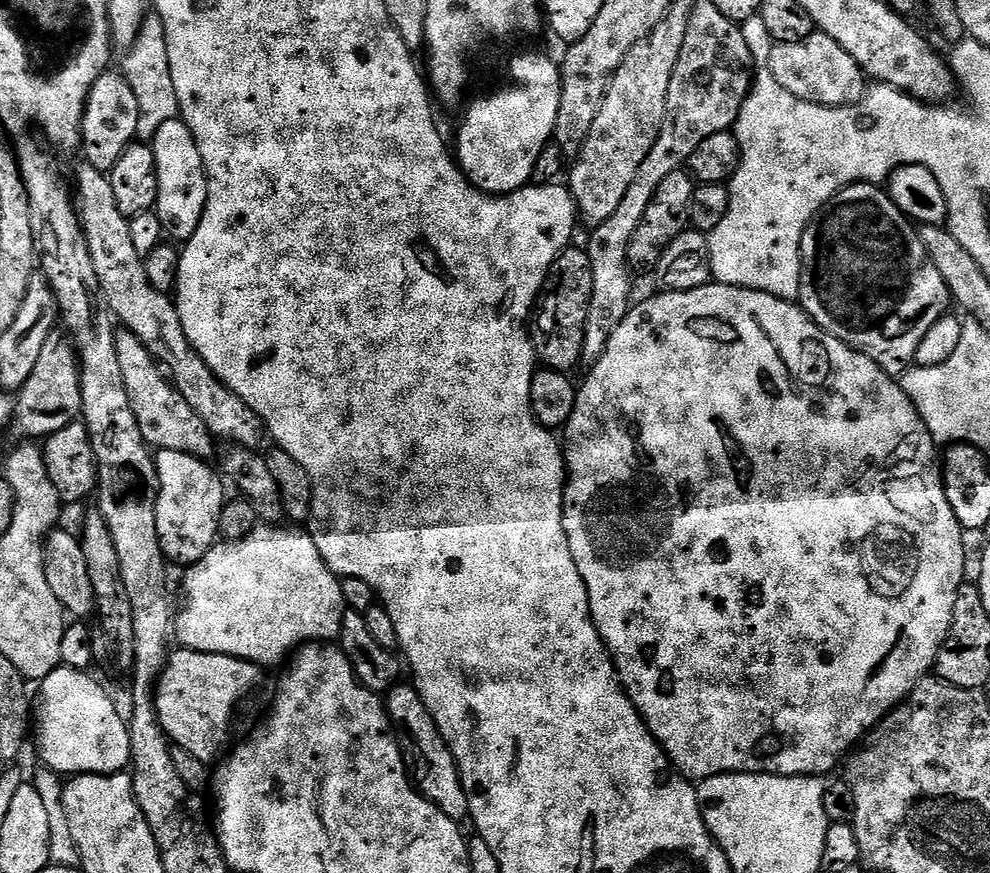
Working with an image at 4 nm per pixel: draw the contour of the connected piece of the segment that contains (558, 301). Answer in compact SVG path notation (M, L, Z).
M576 247L565 248L550 266L530 317L532 348L536 351L537 361L556 372L571 373L572 367L581 363L583 354L584 331L592 297L592 267L587 251Z

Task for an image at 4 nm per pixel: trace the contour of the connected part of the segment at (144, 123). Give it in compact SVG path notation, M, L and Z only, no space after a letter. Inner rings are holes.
M148 14L141 22L137 37L134 42L123 53L124 67L122 73L126 82L134 90L134 95L138 98L138 126L136 135L141 141L151 142L154 134L158 134L158 126L163 126L165 122L177 119L180 115L178 106L178 94L174 94L174 78L170 78L170 54L166 54L166 26L162 26L162 18L155 14Z

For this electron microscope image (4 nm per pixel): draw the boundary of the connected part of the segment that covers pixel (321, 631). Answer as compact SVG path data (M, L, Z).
M258 526L246 538L241 540L230 540L227 542L217 542L212 545L212 549L205 554L198 563L191 565L184 576L184 609L177 611L174 616L174 636L179 647L198 650L199 652L209 652L210 654L226 654L234 658L248 660L252 664L267 666L267 664L280 664L284 659L287 661L297 650L306 644L318 644L321 642L332 642L337 639L342 630L342 618L346 611L344 599L342 598L341 577L326 566L322 554L318 554L318 546L314 546L312 537L307 531L296 526Z

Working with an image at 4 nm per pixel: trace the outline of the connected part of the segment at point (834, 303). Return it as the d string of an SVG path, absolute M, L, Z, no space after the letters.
M851 184L848 188L843 188L840 192L836 192L834 198L827 200L816 211L816 217L809 222L802 234L802 242L800 243L800 298L798 303L803 308L804 313L819 328L826 330L826 334L838 338L855 352L866 354L866 358L873 360L889 376L900 378L903 377L904 373L908 371L910 365L915 361L918 342L922 342L926 330L930 330L930 326L934 326L934 322L949 311L950 297L946 282L943 281L937 267L931 262L926 246L920 240L917 225L904 215L904 211L892 201L892 197L888 195L883 187L875 184Z

